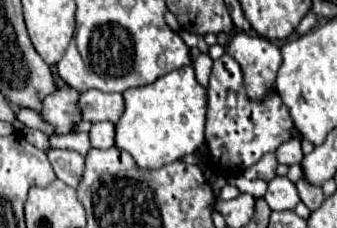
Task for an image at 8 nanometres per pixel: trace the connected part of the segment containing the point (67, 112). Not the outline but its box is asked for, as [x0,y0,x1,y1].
[42,86,80,134]

